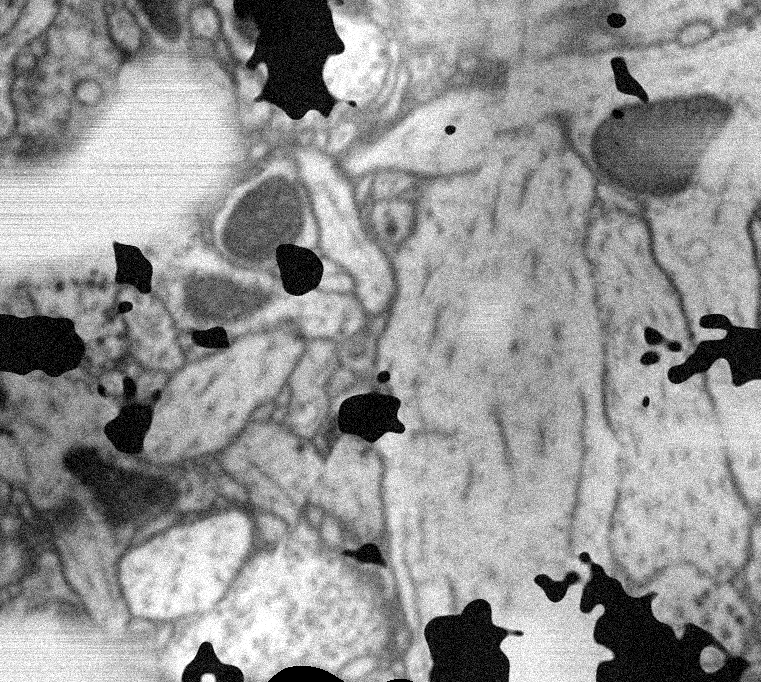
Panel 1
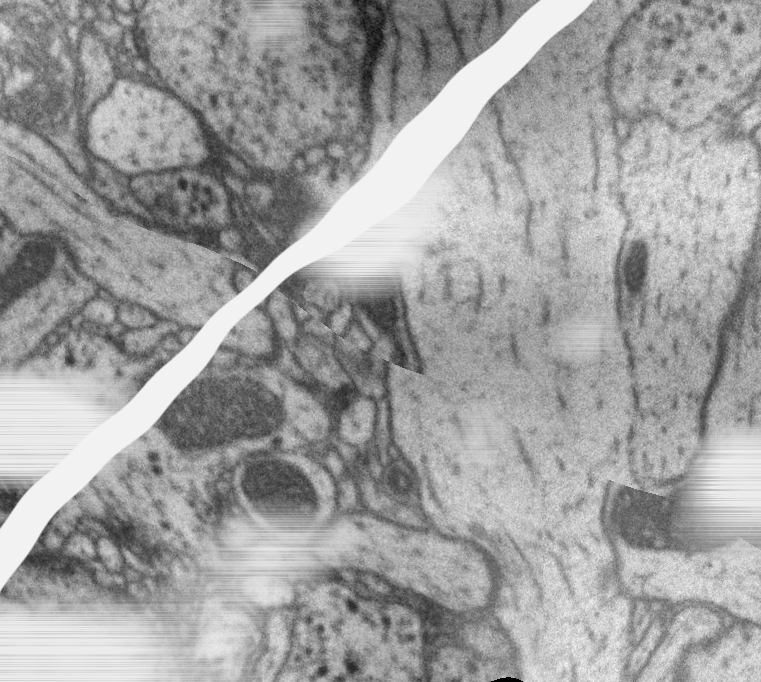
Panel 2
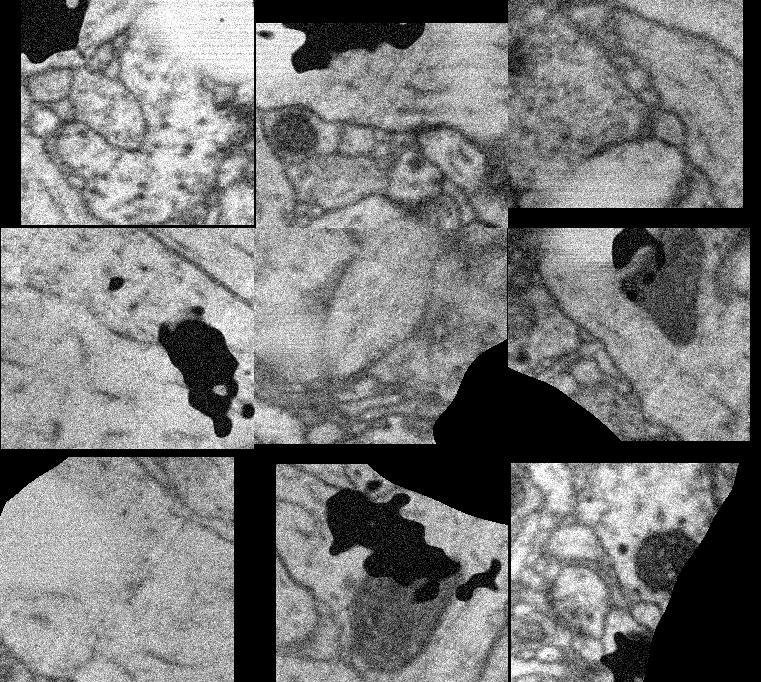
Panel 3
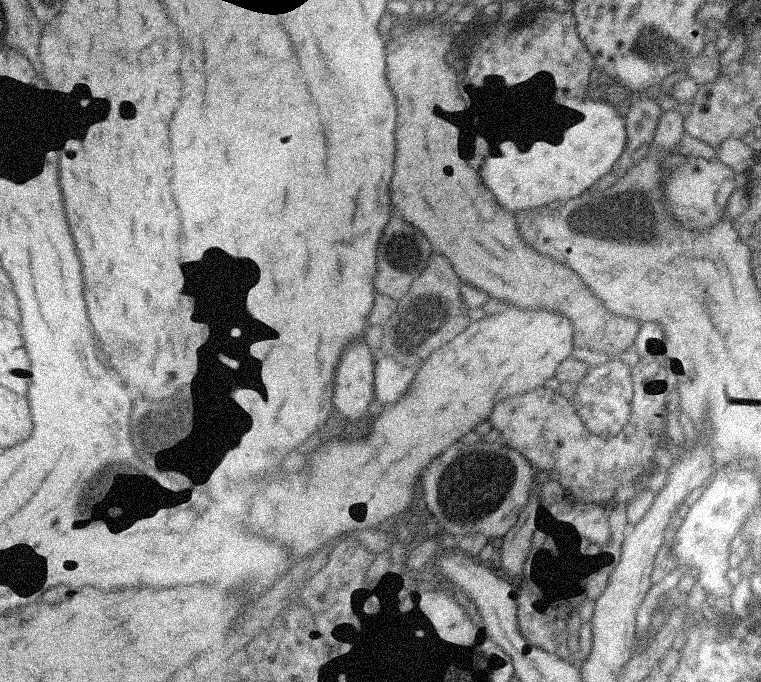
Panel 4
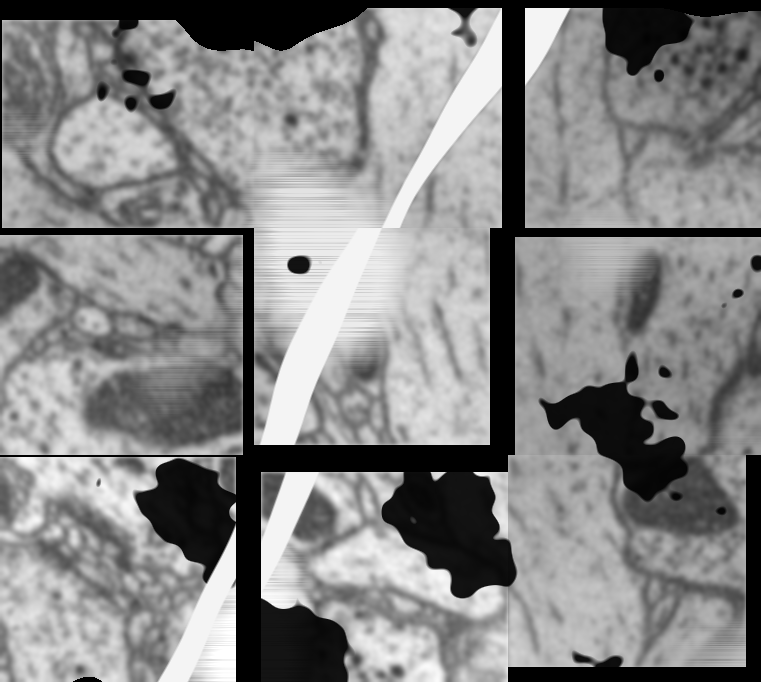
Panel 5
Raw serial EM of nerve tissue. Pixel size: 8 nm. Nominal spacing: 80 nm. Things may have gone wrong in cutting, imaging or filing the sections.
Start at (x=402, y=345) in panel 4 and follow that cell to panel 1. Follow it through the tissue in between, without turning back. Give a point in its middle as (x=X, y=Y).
(x=304, y=412)

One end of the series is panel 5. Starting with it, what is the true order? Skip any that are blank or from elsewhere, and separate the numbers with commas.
5, 2, 1, 3, 4

